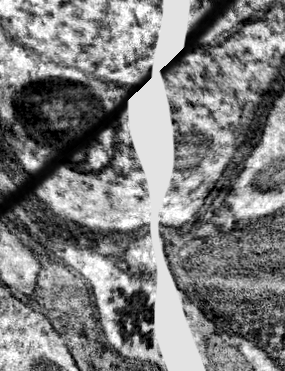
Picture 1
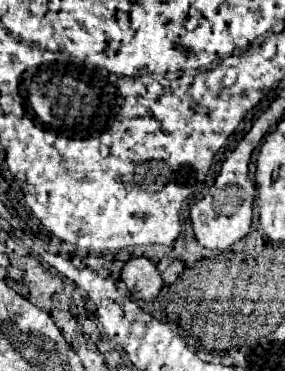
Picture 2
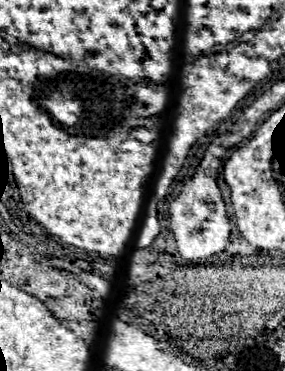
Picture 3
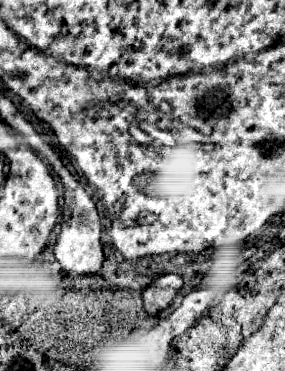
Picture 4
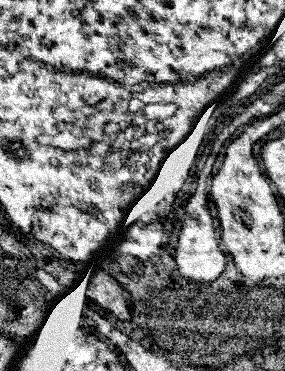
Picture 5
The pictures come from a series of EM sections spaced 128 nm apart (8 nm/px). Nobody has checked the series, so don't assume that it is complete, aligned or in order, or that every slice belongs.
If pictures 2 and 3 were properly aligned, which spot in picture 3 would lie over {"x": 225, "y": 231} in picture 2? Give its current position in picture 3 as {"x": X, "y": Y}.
{"x": 214, "y": 228}

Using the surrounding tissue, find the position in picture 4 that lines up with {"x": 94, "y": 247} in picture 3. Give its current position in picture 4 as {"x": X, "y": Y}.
{"x": 215, "y": 241}

